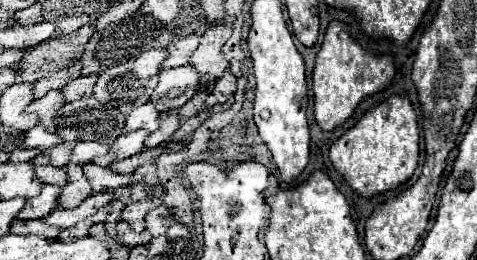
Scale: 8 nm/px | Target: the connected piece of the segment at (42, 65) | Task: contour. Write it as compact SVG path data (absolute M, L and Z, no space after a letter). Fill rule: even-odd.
M84 24L84 28L78 28L70 34L56 34L50 40L44 40L44 44L36 44L28 50L24 50L24 58L16 66L16 78L20 82L36 82L48 72L62 70L72 66L84 52L86 42L94 34L94 24ZM74 32L82 32L82 36L72 36ZM66 44L66 48L62 48Z

